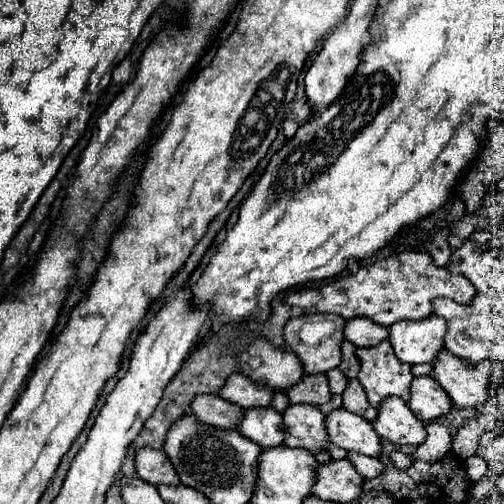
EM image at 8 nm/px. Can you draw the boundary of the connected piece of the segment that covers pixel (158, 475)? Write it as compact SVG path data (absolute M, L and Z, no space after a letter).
M139 448L135 452L135 468L137 468L137 476L153 486L179 484L179 478L177 478L177 474L175 474L175 470L163 450Z

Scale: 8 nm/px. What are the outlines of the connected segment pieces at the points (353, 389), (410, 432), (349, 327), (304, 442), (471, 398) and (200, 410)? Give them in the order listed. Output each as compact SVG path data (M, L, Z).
M353 378L347 382L347 388L345 392L341 394L343 396L343 408L353 412L353 414L359 414L359 416L365 416L365 410L371 406L367 402L367 396L365 396L365 390L361 388L359 380Z
M389 396L381 408L377 408L377 418L373 420L375 432L393 444L415 444L419 446L425 440L425 428L421 420L409 410L407 402L401 398Z
M353 318L345 322L345 340L351 340L355 346L377 346L387 338L389 330L385 326L373 324L369 318Z
M291 404L283 412L285 424L285 444L295 448L305 448L309 452L325 450L329 436L325 430L325 416L317 406Z
M441 350L433 362L433 378L443 386L455 406L479 406L491 396L491 376L499 376L501 362L483 360L481 364L469 364L453 356L449 350Z
M213 394L195 396L191 400L191 408L201 422L215 428L223 428L223 430L235 430L243 416L243 410L239 406Z

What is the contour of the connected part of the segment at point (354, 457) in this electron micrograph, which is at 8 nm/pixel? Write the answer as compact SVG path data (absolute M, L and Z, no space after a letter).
M347 452L347 460L353 464L353 468L363 476L363 478L375 478L383 472L381 462L377 458L369 458L369 456L361 456L357 452Z

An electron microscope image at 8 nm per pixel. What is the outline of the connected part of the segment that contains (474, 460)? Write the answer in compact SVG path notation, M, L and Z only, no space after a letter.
M471 456L465 460L465 470L467 470L467 476L471 482L477 482L481 480L483 476L487 476L487 464L481 456Z

